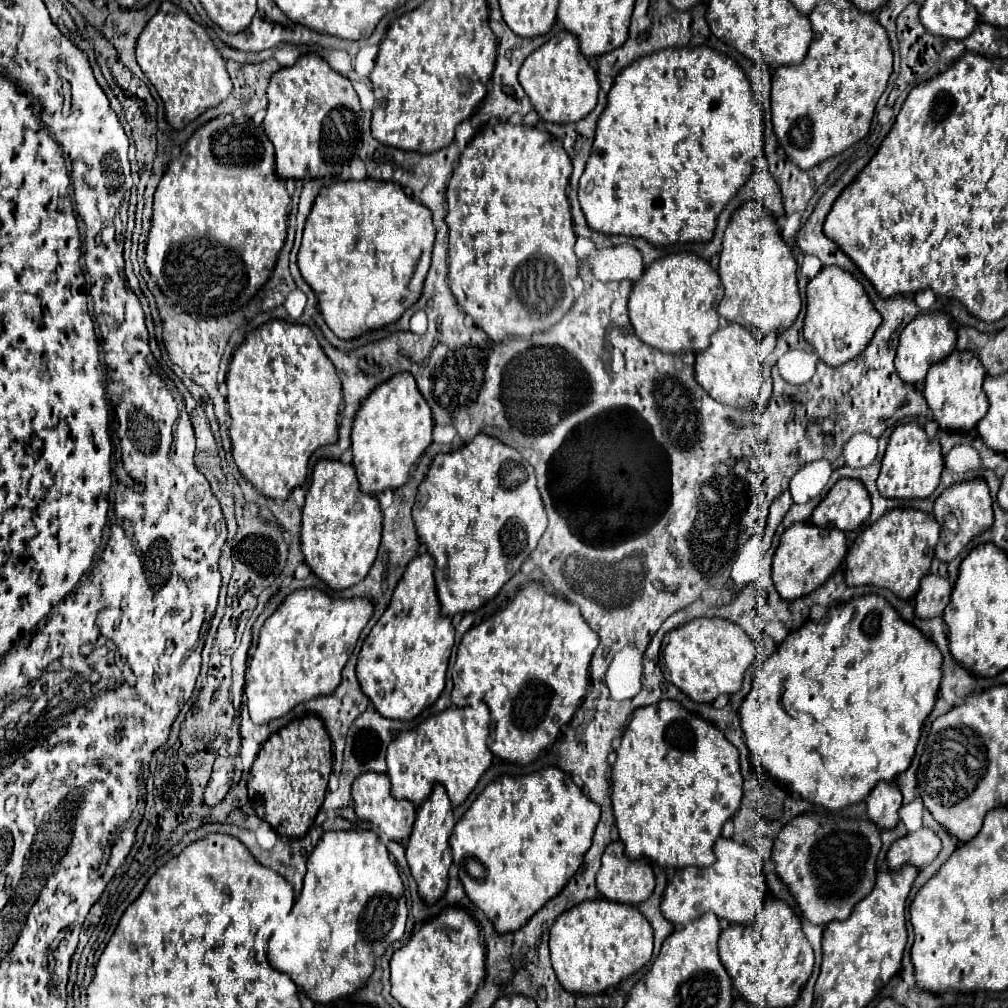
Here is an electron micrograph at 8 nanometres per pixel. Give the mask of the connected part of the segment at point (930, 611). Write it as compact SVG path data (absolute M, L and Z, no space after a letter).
M928 574L920 582L920 590L916 594L916 616L920 618L936 618L942 616L944 608L950 602L950 592L952 584L942 578Z

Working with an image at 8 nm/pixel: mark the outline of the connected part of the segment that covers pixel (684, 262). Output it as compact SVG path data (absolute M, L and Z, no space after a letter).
M688 252L668 254L648 266L642 278L634 282L628 300L630 322L636 336L656 350L672 354L702 352L720 326L718 304L722 296L718 272L704 258Z

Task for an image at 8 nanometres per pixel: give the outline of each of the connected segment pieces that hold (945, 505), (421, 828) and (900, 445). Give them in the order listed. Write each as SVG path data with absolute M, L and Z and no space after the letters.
M972 478L972 480L954 482L934 500L934 516L942 530L940 540L936 544L936 558L942 562L950 562L966 548L966 544L972 538L976 538L980 532L992 526L994 512L992 512L992 498L990 498L990 488L986 480Z
M436 784L426 798L426 802L416 812L416 822L406 846L406 860L410 866L410 872L418 884L418 892L426 904L438 902L446 888L448 888L448 868L452 864L452 848L448 844L448 838L454 830L454 816L452 816L452 804L448 800L446 788L442 784Z
M914 422L900 424L894 428L882 458L882 470L878 476L878 492L886 498L902 498L902 500L926 498L940 484L942 470L944 470L944 458L942 458L938 440L928 438L924 428Z

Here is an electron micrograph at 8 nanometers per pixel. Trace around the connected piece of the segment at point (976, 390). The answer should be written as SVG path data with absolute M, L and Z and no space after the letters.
M954 350L952 356L944 360L944 364L932 364L926 376L924 396L926 396L928 408L934 414L934 420L942 430L970 432L978 424L978 420L984 418L984 414L988 412L988 398L982 390L984 376L986 376L984 366L970 352Z

